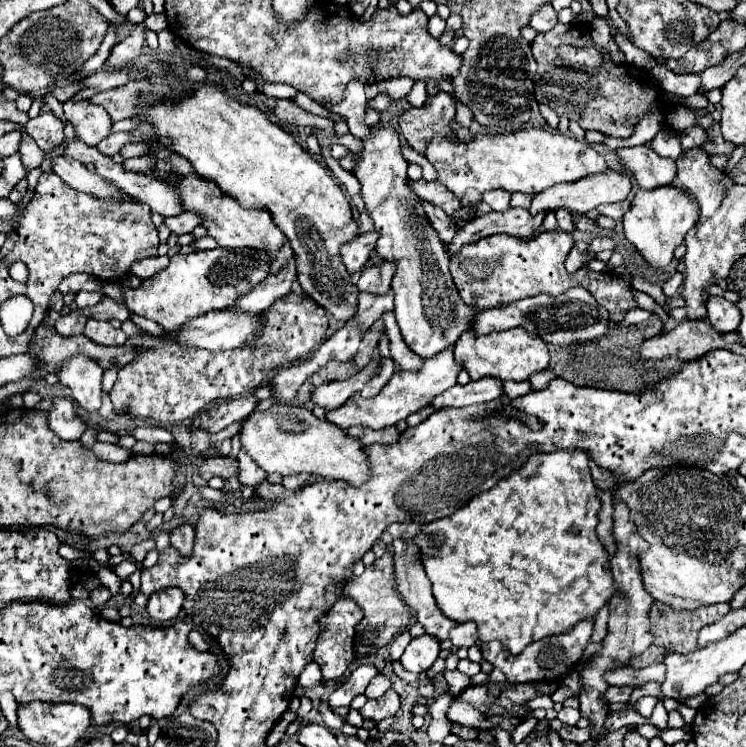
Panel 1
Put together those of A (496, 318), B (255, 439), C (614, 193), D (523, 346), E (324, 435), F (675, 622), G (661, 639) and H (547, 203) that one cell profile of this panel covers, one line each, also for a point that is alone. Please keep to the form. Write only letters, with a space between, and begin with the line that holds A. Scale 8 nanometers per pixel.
A
B E
C H
D
F G

